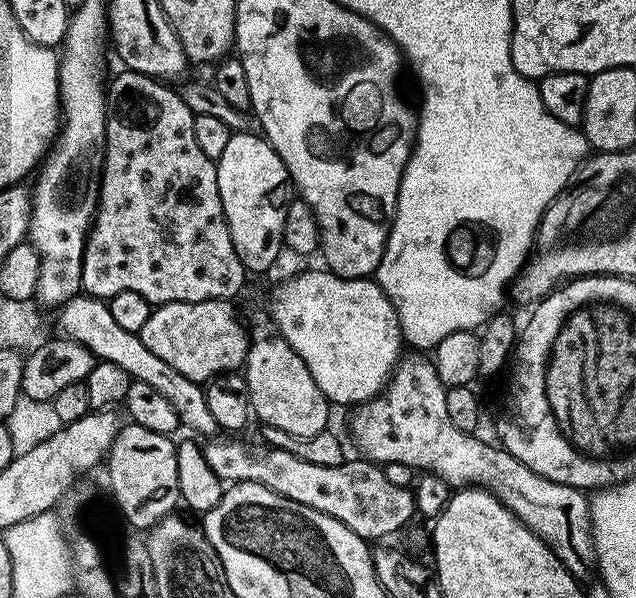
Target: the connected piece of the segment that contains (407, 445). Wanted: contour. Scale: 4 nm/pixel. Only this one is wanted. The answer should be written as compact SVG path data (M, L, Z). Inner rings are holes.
M409 354L398 363L389 377L380 396L365 401L356 409L353 416L353 436L361 447L360 455L368 458L378 465L405 464L414 470L424 470L443 480L450 489L460 490L470 486L480 486L486 492L491 492L493 497L515 518L519 523L525 524L547 545L561 560L561 565L572 576L584 578L594 575L597 550L593 547L593 519L589 509L591 500L582 489L572 488L559 482L551 482L551 478L543 478L535 474L519 458L515 458L507 450L500 447L492 448L480 440L480 435L470 434L459 430L451 418L447 418L447 389L445 383L439 378L437 365L432 359L424 360L424 355Z

